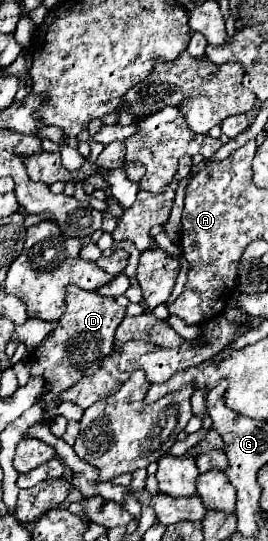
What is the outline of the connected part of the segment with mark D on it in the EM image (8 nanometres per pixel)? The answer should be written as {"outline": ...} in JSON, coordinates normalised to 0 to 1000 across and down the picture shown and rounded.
{"outline":[[[280,525],[250,529],[243,566],[243,580],[228,584],[198,614],[183,614],[183,621],[116,651],[116,695],[160,695],[160,702],[175,702],[175,725],[160,725],[160,732],[146,736],[146,750],[160,750],[168,758],[168,769],[153,776],[160,784],[198,780],[190,765],[228,747],[228,725],[295,706],[295,699],[354,691],[354,684],[377,680],[384,662],[429,647],[429,610],[466,588],[466,569],[444,566],[429,551],[310,536]]]}

